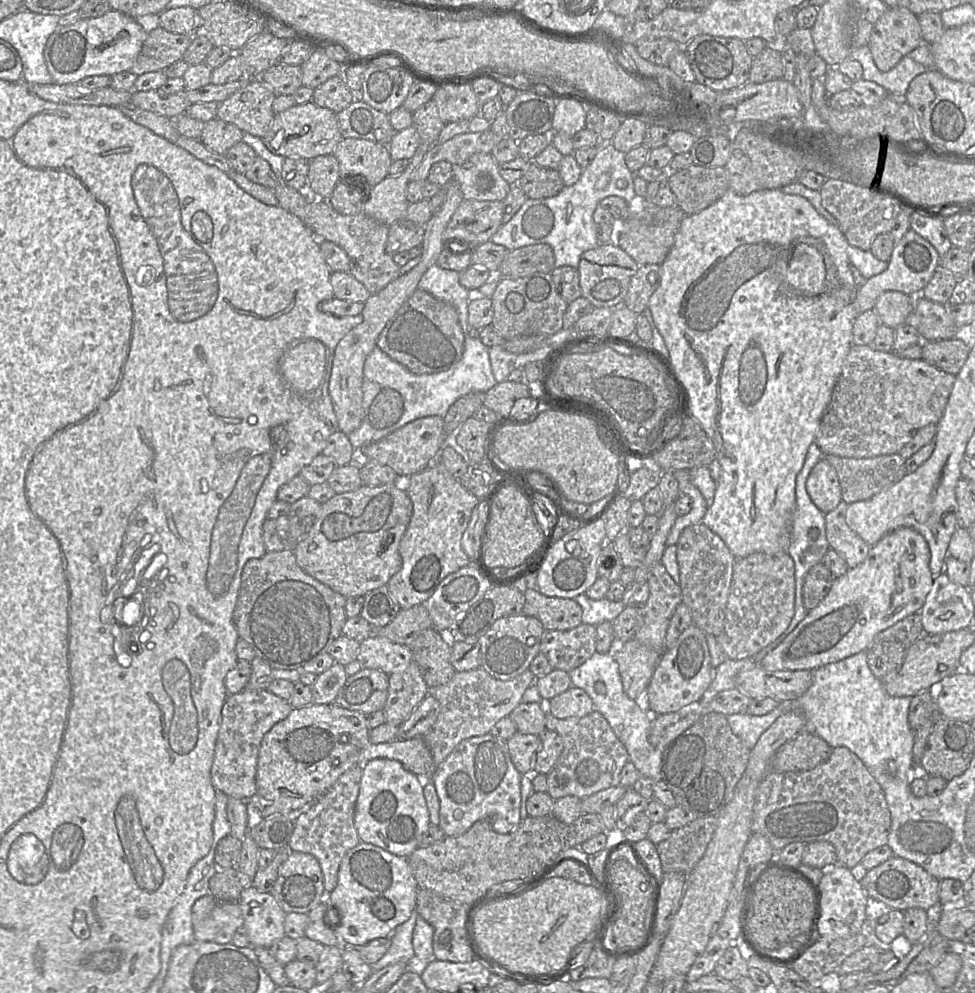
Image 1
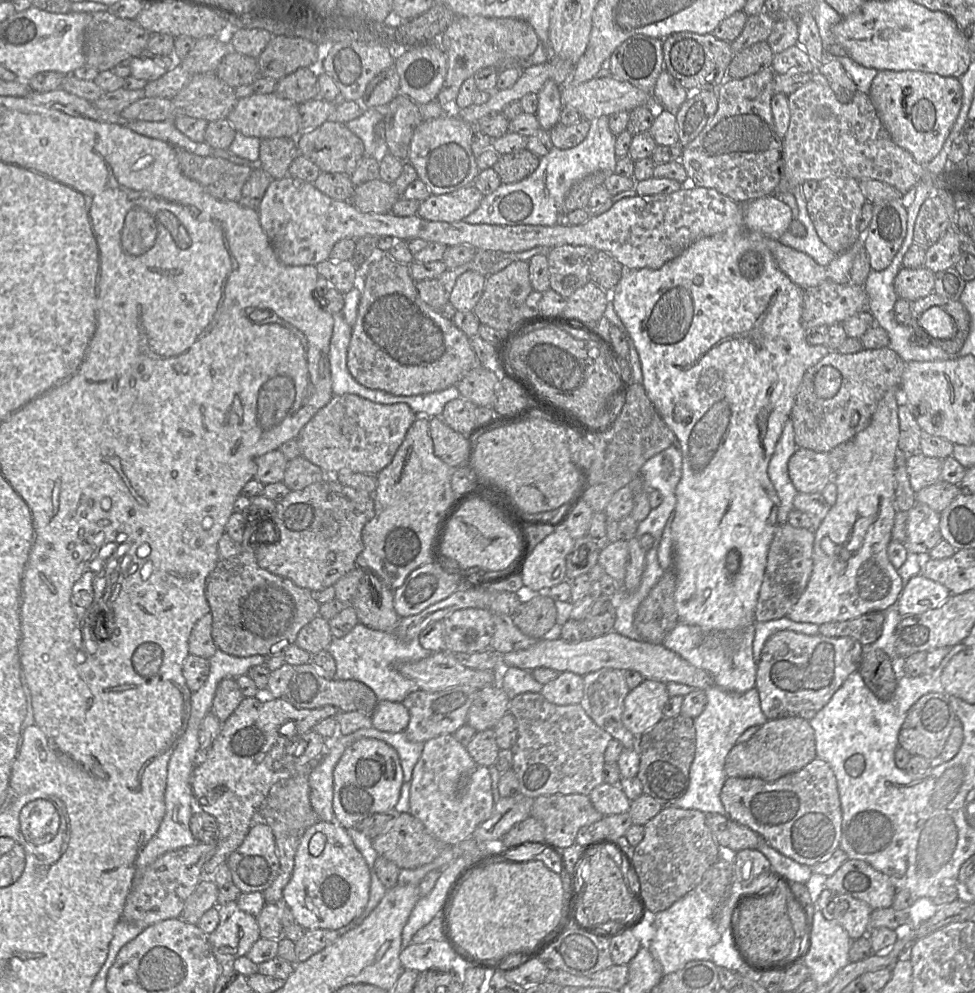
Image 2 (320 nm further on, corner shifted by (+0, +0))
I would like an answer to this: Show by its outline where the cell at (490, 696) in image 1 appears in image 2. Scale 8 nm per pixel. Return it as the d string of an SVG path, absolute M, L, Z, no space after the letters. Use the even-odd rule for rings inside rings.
M457 685L437 692L426 692L421 689L408 694L402 704L409 712L409 723L404 730L411 742L425 743L443 734L453 734L466 724L468 710L479 689L470 685Z

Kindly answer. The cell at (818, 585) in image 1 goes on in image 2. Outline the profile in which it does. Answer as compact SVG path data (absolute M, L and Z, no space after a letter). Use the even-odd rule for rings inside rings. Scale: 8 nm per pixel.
M779 524L770 544L767 563L755 608L757 622L786 617L803 594L813 570L814 531Z

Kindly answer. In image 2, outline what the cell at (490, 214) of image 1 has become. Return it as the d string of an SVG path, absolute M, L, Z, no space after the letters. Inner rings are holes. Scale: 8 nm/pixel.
M469 185L445 194L431 194L420 202L417 215L429 221L463 221L480 206L484 195Z

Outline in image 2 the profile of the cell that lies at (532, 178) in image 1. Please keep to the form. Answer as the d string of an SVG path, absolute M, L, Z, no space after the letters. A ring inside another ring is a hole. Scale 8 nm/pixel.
M527 149L500 155L492 169L502 184L517 183L530 176L539 166L540 157Z

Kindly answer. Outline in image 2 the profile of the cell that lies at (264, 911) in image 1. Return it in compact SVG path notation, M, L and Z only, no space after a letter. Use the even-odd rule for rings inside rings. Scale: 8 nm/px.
M235 901L217 904L215 907L219 914L219 923L215 930L208 934L208 941L219 964L233 964L235 958L246 955L260 938L258 923L254 916L242 911Z

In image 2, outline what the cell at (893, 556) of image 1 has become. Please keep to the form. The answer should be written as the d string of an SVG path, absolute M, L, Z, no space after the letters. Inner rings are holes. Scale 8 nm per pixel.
M891 389L886 392L884 397L879 401L876 410L874 411L870 424L862 431L857 433L848 442L847 455L841 466L841 468L833 475L832 481L837 487L837 498L834 505L831 506L829 512L825 518L816 524L814 528L814 553L813 553L813 570L809 578L808 584L799 598L798 602L788 613L790 620L800 623L811 623L821 625L827 622L841 622L851 619L855 619L864 614L871 612L884 612L890 606L897 603L900 594L904 588L904 583L897 572L897 569L892 565L888 558L887 548L892 539L892 528L894 526L896 510L894 508L896 478L895 478L895 466L897 454L899 451L898 440L900 435L898 409L902 404L901 393L897 389Z

